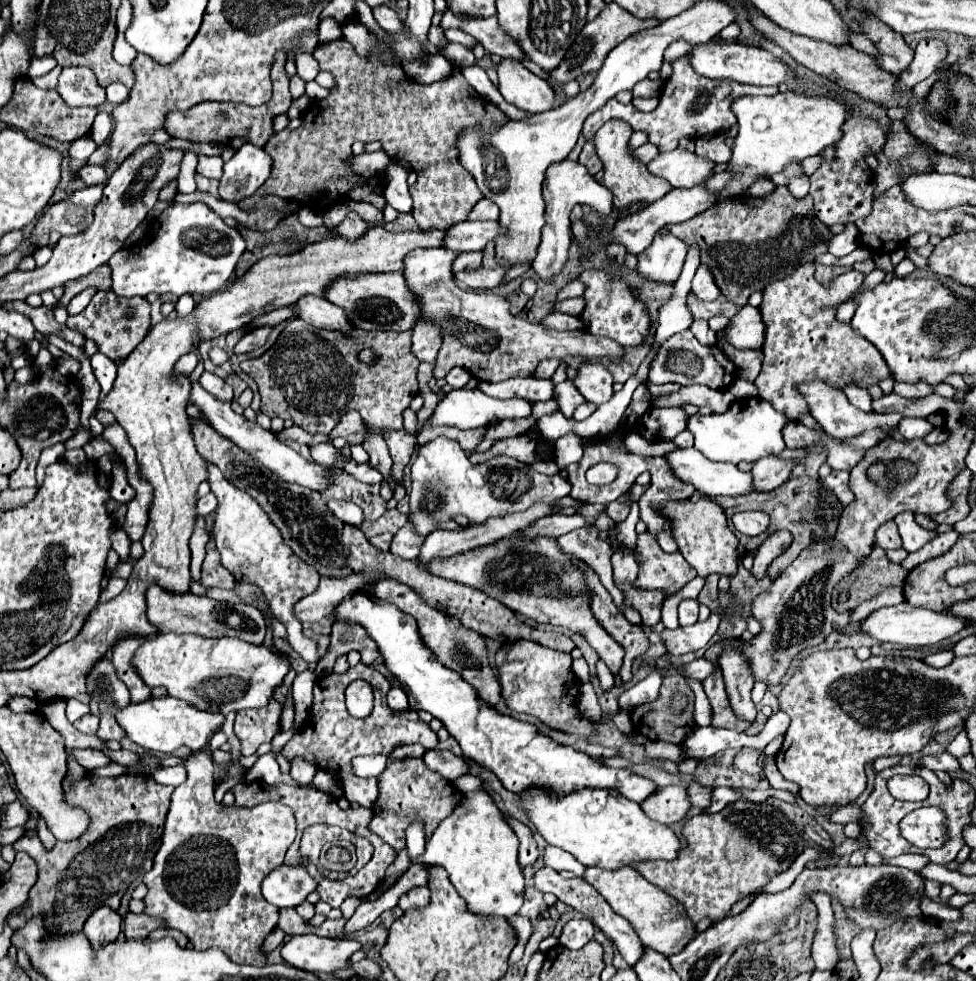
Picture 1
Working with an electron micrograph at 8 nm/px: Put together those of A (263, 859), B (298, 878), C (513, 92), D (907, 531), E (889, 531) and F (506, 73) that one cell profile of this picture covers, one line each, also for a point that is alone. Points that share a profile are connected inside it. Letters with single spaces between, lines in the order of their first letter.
A
B
C F
D
E

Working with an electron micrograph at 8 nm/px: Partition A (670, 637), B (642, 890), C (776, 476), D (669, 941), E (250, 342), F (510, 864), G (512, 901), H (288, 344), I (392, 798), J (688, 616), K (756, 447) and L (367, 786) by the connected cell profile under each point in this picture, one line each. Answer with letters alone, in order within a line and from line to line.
A
B D
C
E
F G
H
I
J
K
L

